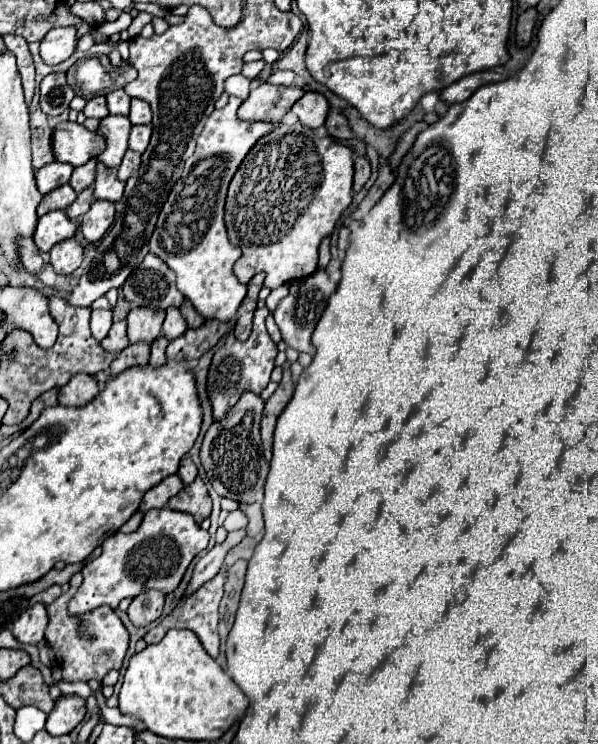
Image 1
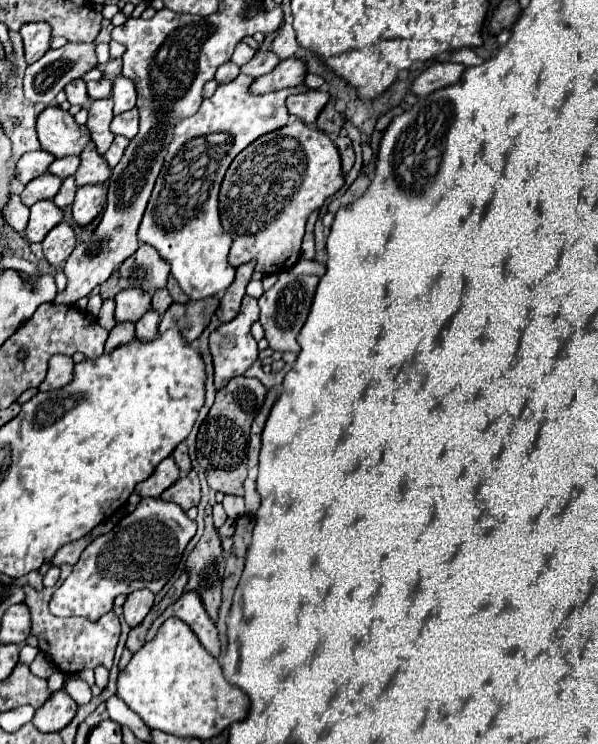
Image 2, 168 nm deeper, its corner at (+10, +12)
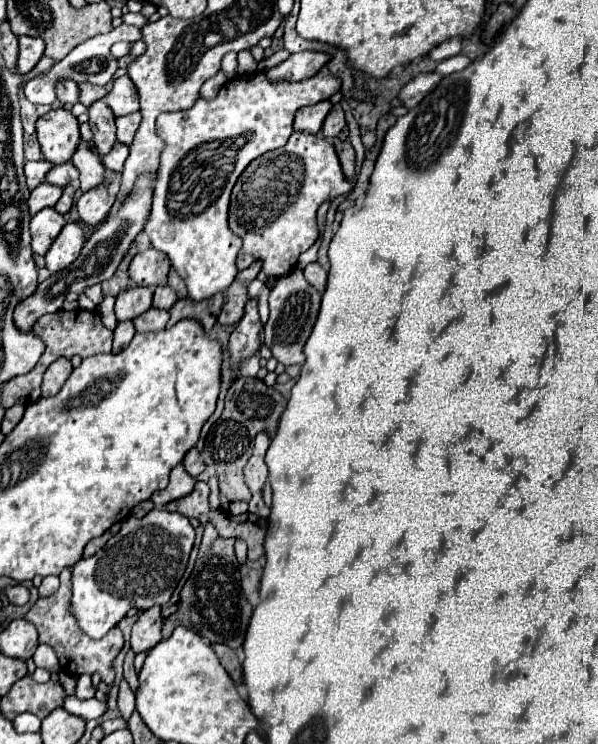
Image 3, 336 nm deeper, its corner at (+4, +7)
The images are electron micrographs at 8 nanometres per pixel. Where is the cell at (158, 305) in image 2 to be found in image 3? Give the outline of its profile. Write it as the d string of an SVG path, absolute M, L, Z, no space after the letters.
M160 285L160 287L156 287L156 291L154 291L154 307L158 307L158 309L170 309L172 305L174 305L174 301L176 301L178 297L176 297L176 293L174 293L174 289L172 287L168 287L168 285Z

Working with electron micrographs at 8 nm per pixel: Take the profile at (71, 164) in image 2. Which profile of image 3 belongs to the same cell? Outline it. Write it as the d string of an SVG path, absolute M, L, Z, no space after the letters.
M62 163L62 165L54 165L48 173L46 173L46 181L58 187L66 187L68 183L76 183L78 181L78 169L74 169L72 163Z

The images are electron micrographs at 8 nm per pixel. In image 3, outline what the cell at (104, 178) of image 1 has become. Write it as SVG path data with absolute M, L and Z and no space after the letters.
M80 141L76 153L70 159L80 173L80 189L88 191L98 187L104 181L104 165L100 161L100 153L90 147L86 141Z

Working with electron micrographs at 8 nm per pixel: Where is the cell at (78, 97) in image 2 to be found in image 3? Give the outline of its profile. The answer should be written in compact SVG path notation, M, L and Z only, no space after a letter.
M70 79L66 81L60 81L58 83L58 89L56 89L56 97L62 101L62 103L78 103L78 85Z

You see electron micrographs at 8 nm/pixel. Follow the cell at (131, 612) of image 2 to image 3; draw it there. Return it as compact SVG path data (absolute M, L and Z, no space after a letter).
M152 607L140 615L140 619L132 627L132 641L130 641L132 651L136 655L150 651L156 643L160 643L162 623L164 623L164 619L160 615L160 607Z

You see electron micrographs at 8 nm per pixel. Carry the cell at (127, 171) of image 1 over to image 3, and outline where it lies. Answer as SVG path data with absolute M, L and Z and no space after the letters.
M116 141L114 147L112 147L112 151L102 157L104 167L110 169L110 171L122 171L124 161L126 161L126 157L128 157L128 151L130 151L130 149L128 149L124 143L118 143L118 141Z

